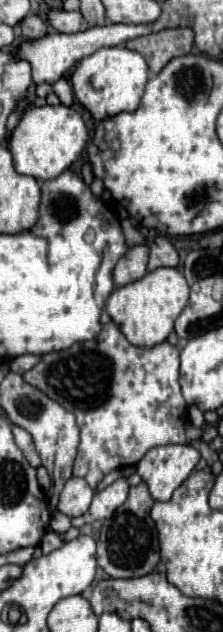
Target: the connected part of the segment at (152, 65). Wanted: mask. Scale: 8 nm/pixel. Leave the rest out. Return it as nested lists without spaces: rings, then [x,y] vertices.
[[[173,28],[147,36],[139,36],[125,44],[127,48],[139,52],[149,66],[151,76],[159,74],[163,66],[177,56],[185,56],[193,48],[193,30],[191,28]]]

